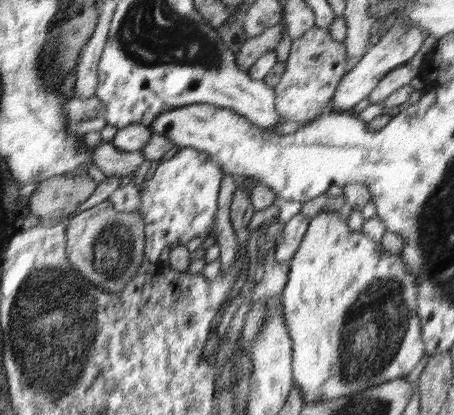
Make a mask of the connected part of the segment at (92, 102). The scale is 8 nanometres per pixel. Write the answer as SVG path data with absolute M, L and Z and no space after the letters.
M99 97L72 99L64 104L67 128L72 137L82 138L90 131L101 131L106 124L105 107Z

